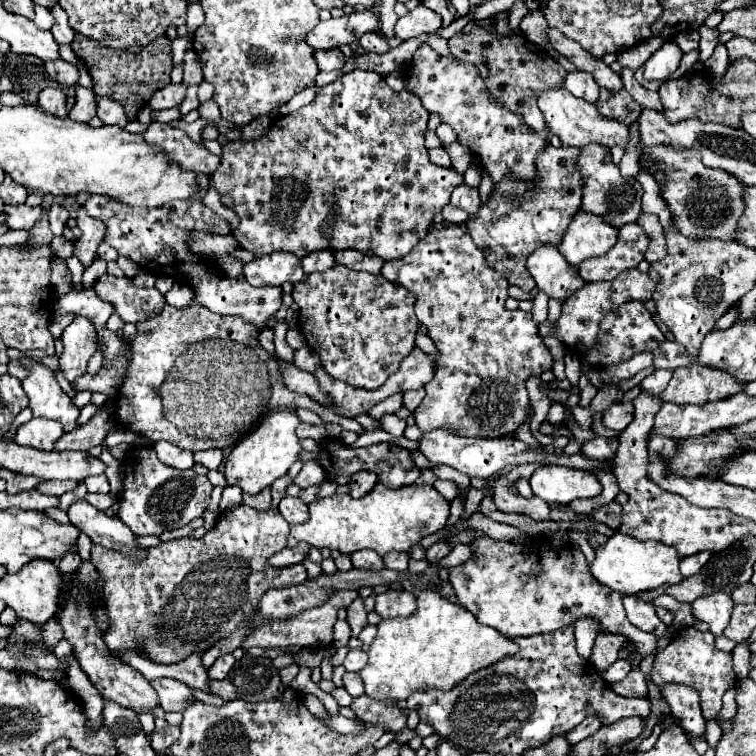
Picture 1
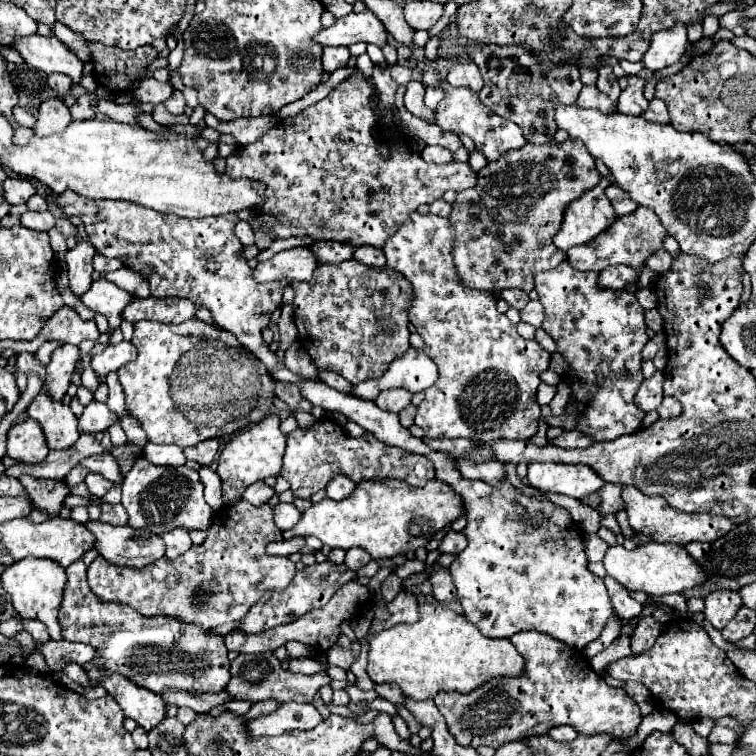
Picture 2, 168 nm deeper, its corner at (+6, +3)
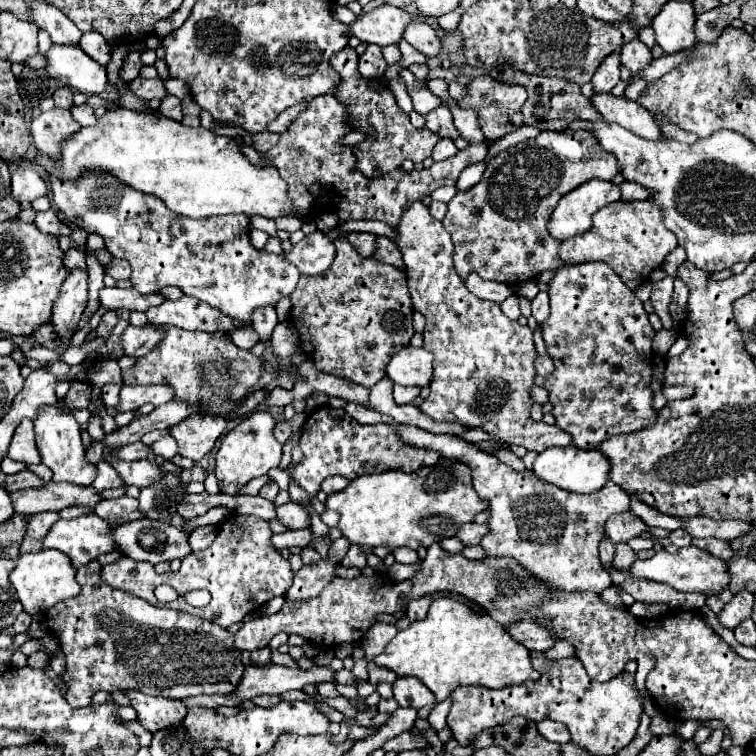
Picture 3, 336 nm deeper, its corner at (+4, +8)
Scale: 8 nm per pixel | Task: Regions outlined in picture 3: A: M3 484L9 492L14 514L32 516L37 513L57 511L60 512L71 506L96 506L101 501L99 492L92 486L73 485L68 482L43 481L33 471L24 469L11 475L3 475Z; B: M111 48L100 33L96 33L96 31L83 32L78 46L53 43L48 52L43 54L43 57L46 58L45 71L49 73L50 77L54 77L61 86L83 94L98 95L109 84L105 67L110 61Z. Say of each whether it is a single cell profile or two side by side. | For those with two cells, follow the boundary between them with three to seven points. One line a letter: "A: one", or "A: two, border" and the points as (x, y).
A: two, border (46, 484), (38, 487), (19, 488), (9, 492)
B: two, border (78, 46), (91, 58), (104, 67)

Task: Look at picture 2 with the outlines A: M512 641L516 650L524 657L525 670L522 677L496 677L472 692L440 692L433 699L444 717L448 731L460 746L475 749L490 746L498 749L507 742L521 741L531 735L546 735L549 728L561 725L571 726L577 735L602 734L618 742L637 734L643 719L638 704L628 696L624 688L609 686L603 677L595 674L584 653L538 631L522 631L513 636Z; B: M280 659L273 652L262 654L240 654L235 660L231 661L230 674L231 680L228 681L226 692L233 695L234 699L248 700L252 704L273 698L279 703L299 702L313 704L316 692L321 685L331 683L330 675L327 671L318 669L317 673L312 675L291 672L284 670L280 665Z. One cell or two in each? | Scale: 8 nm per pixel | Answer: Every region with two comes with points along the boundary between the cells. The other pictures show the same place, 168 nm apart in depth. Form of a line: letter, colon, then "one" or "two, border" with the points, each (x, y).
A: one
B: one

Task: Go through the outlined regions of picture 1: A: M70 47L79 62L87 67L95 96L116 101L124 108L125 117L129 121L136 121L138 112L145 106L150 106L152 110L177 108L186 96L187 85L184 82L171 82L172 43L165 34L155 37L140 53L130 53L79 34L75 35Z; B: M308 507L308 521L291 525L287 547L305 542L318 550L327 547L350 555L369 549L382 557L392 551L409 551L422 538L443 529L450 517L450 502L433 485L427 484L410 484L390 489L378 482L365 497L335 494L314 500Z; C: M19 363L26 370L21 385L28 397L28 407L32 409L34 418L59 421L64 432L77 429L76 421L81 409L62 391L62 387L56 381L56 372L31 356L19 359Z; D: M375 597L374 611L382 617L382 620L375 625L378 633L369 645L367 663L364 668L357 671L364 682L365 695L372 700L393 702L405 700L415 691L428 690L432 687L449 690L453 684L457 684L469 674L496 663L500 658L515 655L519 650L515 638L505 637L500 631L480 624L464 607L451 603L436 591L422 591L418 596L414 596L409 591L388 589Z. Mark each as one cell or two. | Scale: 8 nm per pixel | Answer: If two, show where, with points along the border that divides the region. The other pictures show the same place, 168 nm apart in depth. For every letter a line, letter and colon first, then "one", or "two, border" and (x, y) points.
A: two, border (171, 82), (160, 88), (151, 97), (147, 103), (148, 105)
B: one
C: one
D: two, border (417, 596), (415, 610), (409, 615), (382, 619)

